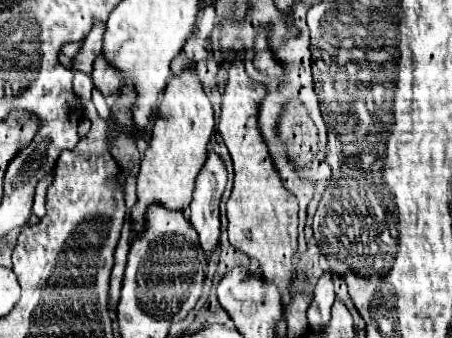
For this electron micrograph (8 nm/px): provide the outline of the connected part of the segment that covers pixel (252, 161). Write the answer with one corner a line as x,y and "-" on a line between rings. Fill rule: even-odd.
241,49
237,59
231,63
217,123
217,131
223,137
235,165
235,185
227,201
227,231
231,245
247,253
261,265
263,279
277,285
283,295
283,303
287,303
287,289
291,289
291,277
295,277
293,253
297,251
299,203
297,197
283,187
273,157
259,129
259,107
267,95
267,87
253,81
245,73
243,59
245,49

